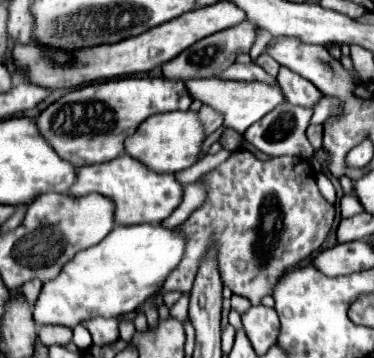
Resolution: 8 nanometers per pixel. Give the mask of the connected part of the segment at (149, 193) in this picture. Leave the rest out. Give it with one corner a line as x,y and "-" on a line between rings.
124,154
108,164
96,164
78,168
76,184
72,186
74,196
98,192
114,200
116,224
162,224
182,202
184,188
174,174
158,174
148,170
140,160

